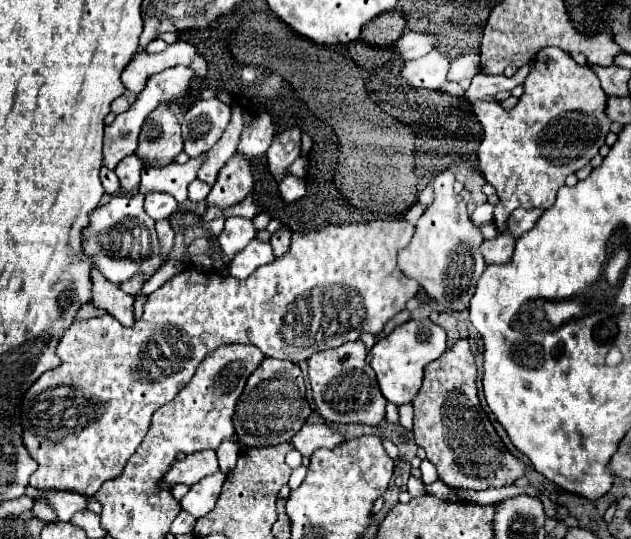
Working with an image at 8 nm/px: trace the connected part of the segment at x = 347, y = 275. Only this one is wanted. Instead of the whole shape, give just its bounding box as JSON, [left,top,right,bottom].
[21,219,419,495]

